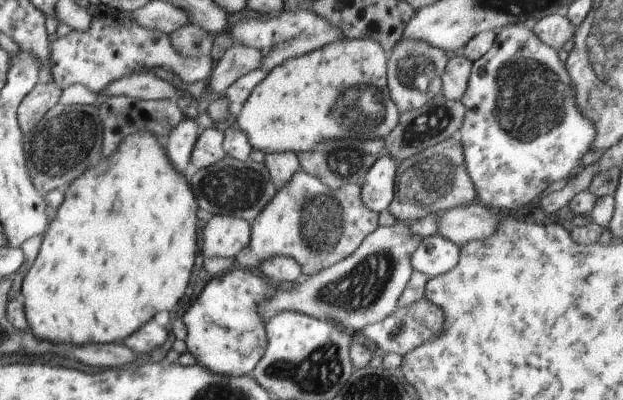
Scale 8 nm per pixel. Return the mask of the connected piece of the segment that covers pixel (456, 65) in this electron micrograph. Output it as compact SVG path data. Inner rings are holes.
M465 56L449 58L445 71L441 75L441 93L445 99L460 101L465 93L473 62Z

